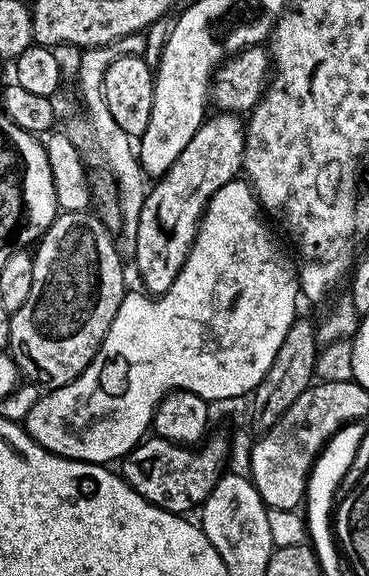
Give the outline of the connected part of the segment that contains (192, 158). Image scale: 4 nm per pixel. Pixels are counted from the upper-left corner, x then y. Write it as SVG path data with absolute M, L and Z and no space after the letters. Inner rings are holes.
M217 112L210 115L199 126L195 138L187 142L183 154L175 158L171 170L167 170L156 181L157 184L148 189L143 202L143 210L139 210L139 230L135 232L135 250L131 260L137 263L137 276L141 279L140 287L150 297L156 298L163 295L181 276L183 266L189 261L189 255L197 242L197 232L201 228L201 219L210 198L227 182L238 179L243 168L243 150L245 149L245 124L240 115L232 112Z

